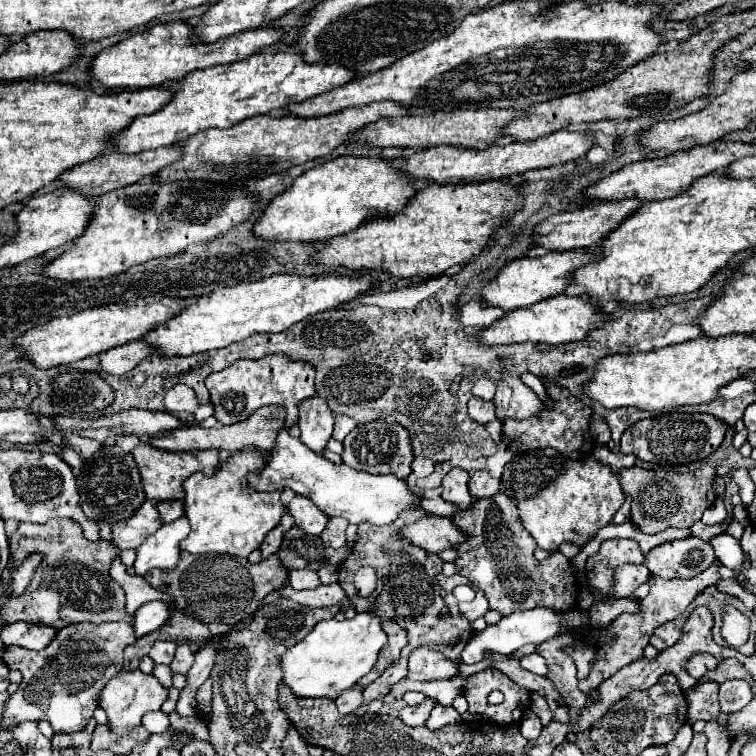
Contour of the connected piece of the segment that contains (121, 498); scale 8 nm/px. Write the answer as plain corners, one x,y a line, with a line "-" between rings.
117,445
101,447
95,455
91,455
89,459
83,461
81,473
77,475
77,491
81,497
79,505
85,513
85,517
95,523
97,521
105,521
105,523
125,521
147,499
133,455
125,453

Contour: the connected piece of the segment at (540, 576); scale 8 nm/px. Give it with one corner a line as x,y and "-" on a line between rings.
505,493
473,501
465,511
453,517
453,525
467,535
467,539
455,547
459,555
455,561
457,573
465,575
473,587
487,595
493,611
499,611
505,617
519,609
545,605
567,611
577,605
577,581
569,559
563,555
553,555
555,561
539,563
533,557
535,539
529,531
525,531
517,505

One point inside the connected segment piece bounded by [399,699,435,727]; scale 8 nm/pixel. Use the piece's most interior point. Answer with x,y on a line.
414,716

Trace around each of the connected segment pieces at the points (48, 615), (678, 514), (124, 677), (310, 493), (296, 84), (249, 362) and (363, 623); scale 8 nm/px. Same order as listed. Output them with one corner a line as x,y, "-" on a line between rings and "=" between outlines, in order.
51,519
45,525
33,525
33,523
21,523
15,535
11,537
11,557
13,565
19,565
29,553
43,553
43,565
33,575
33,583
25,589
23,595
11,597
5,607
1,609
1,617
5,623
25,621
33,625
49,625
53,629
61,629
73,623
83,623
87,619
93,619
91,623
103,623
103,621
123,621
125,619
125,593
123,587
109,577
109,565
117,553
117,549
107,541
91,543
83,537
81,525
73,519
=
633,465
621,471
621,487
623,493
629,495
631,501
631,523
639,527
641,533
653,535
667,527
691,527
701,521
701,515
707,507
713,505
713,479
715,467
705,465
693,473
675,473
653,469
653,465
=
135,669
135,671
119,671
117,675
113,675
113,679
103,687
99,695
99,707
107,713
107,727
117,735
125,735
133,727
141,725
145,713
159,711
165,699
167,689
153,675
145,675
143,671
=
281,431
277,445
271,451
271,457
265,469
249,477
251,487
257,491
277,491
293,489
297,495
309,497
323,513
329,517
345,517
349,523
373,523
389,525
403,511
419,509
421,497
415,495
405,479
395,479
395,475
371,475
367,471
357,471
345,463
337,465
323,455
313,453
297,437
291,437
287,431
=
255,53
243,61
215,65
189,73
173,95
173,99
151,115
137,117
121,135
117,135
117,151
139,153
147,149
185,143
191,135
217,127
229,129
243,119
255,115
281,115
289,105
307,101
315,95
333,91
357,77
357,71
339,63
305,63
299,53
=
267,355
261,359
241,359
223,369
221,373
213,373
205,379
205,387
211,393
211,403
215,409
215,419
223,425
233,425
247,419
253,411
263,405
281,405
287,409
287,427
293,427
299,419
299,403
315,395
313,385
313,365
305,361
293,361
287,355
=
357,613
353,619
321,621
313,631
283,655
283,683
287,683
297,697
329,697
335,699
351,689
363,675
367,675
381,647
387,645
387,635
381,619
373,613

